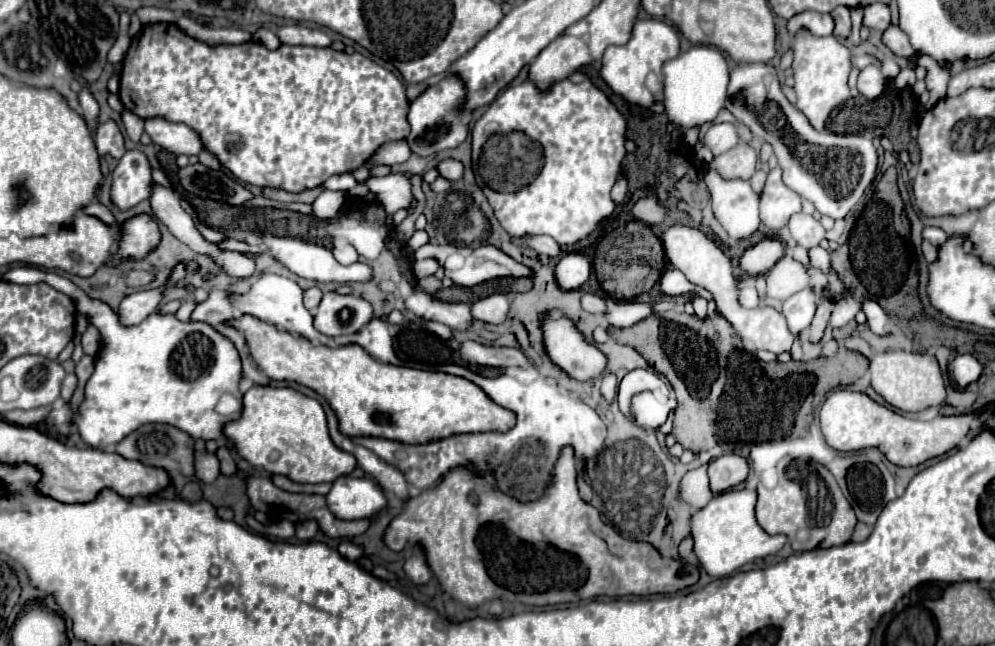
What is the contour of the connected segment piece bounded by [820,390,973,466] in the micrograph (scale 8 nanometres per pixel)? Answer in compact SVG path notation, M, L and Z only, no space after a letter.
M852 390L832 392L820 410L820 428L828 442L838 452L852 452L862 448L878 448L892 464L918 466L930 458L942 456L944 452L958 446L958 442L970 430L970 414L959 416L936 416L930 422L912 420L894 410L876 404L870 396Z

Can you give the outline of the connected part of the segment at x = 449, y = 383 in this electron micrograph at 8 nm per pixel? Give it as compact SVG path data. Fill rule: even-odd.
M248 314L226 324L244 332L250 356L268 378L294 380L322 394L336 412L338 428L346 436L376 436L404 444L424 444L466 432L508 432L516 422L512 410L492 402L482 388L466 378L384 364L356 344L340 348L314 346L302 336L282 332Z

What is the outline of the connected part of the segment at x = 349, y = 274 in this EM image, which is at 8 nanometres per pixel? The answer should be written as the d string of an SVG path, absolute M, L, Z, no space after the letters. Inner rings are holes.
M260 234L262 244L266 246L268 254L282 266L286 266L290 272L294 272L296 276L308 278L308 280L316 280L316 282L336 282L336 284L346 284L346 282L370 282L374 278L372 268L364 262L354 262L350 266L342 266L328 248L318 246L318 244L310 244L298 238L278 238L278 236L268 236L268 234Z

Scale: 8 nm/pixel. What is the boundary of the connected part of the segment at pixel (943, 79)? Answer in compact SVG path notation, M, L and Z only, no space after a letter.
M920 56L918 58L918 66L924 66L928 70L926 84L928 84L930 100L928 100L926 108L930 110L938 100L942 100L946 96L946 84L950 80L950 70L948 70L946 64L940 64L934 58L930 58L930 56Z

